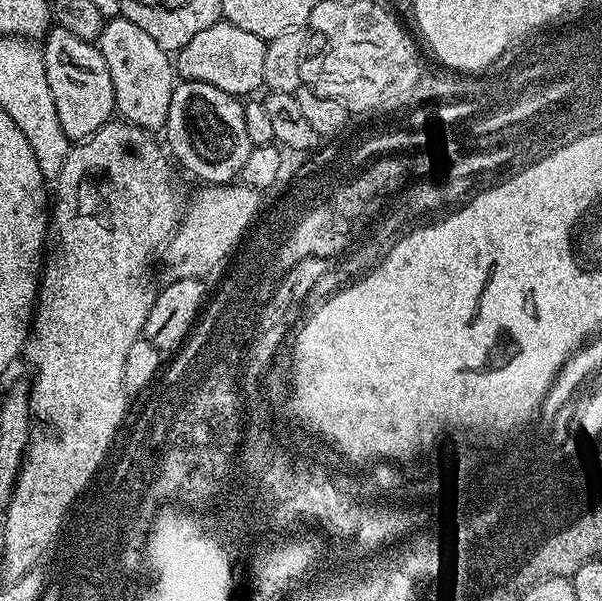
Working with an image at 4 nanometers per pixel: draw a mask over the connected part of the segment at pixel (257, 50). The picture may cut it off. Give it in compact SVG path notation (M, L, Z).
M223 19L212 27L204 27L200 35L195 35L182 49L177 50L176 69L187 81L212 83L212 87L220 87L220 91L225 93L254 95L257 89L263 88L265 50L266 42L262 38Z

